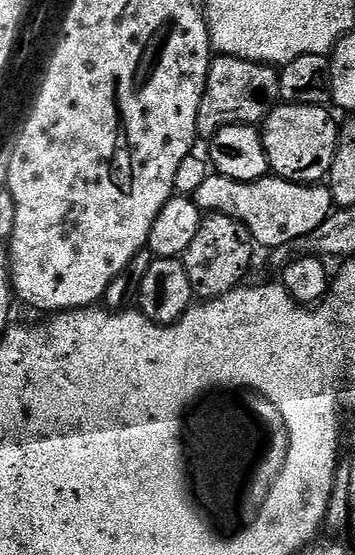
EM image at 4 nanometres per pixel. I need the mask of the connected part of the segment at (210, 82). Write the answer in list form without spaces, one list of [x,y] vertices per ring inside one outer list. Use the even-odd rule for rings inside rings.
[[[222,56],[212,57],[211,67],[207,70],[207,82],[205,78],[205,85],[201,90],[201,97],[199,99],[199,105],[197,107],[197,126],[199,122],[199,130],[204,136],[210,136],[215,133],[215,131],[220,130],[223,126],[250,126],[252,124],[262,123],[265,117],[265,109],[263,110],[263,105],[267,102],[267,93],[272,93],[273,90],[273,70],[270,65],[267,64],[256,64],[253,62],[246,62],[240,58],[225,58]]]

